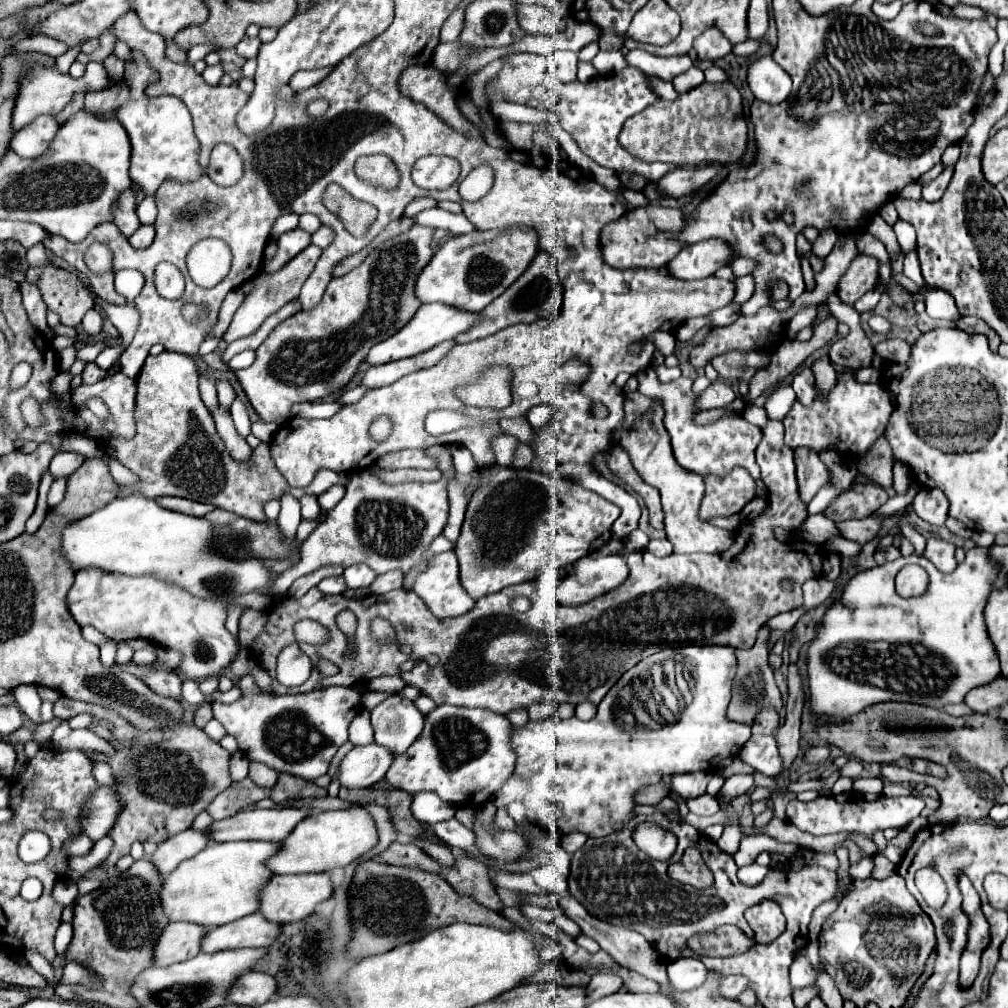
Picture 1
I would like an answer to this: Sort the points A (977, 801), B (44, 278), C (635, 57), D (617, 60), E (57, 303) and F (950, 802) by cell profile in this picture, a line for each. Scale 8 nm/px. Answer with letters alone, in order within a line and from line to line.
A F
B E
C
D

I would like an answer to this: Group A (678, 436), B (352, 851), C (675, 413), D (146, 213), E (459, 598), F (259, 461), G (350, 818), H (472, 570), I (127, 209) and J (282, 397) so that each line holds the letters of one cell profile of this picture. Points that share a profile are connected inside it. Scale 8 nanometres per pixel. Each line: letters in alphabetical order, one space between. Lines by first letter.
A C
B G
D
E
F
H
I
J

